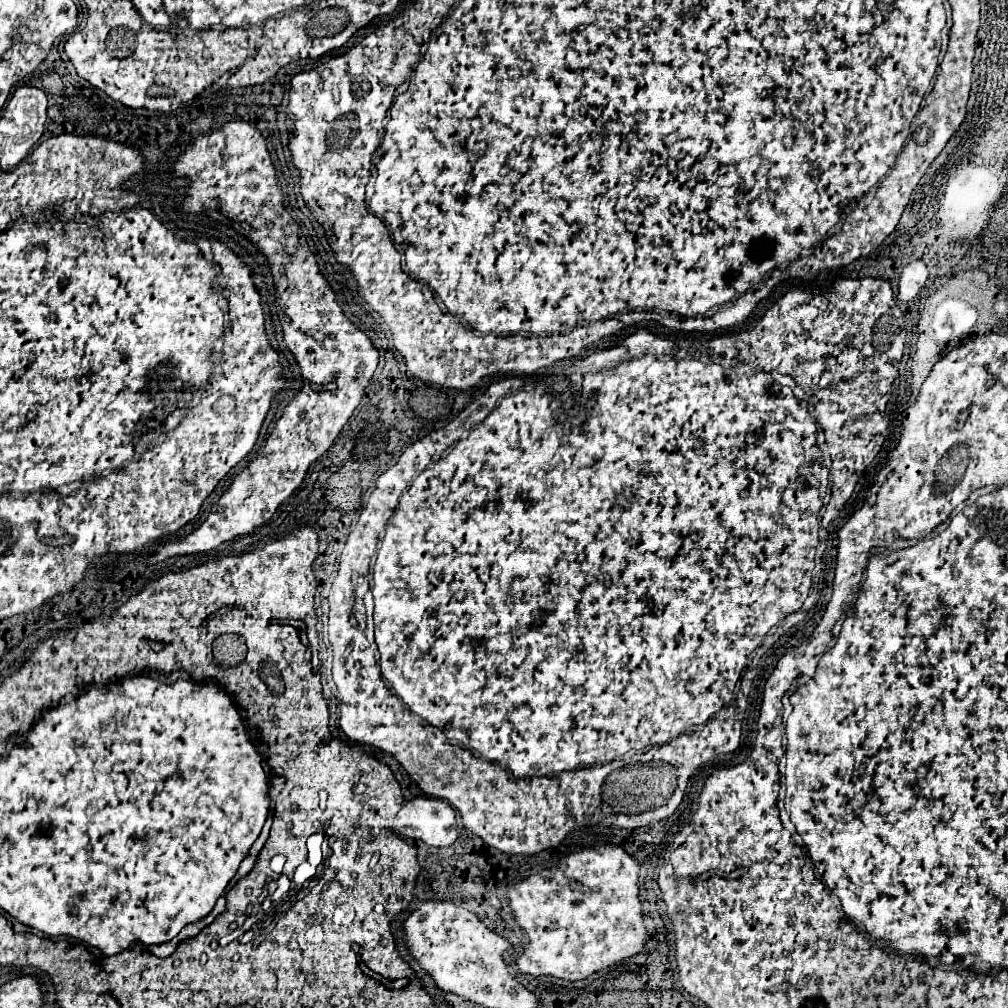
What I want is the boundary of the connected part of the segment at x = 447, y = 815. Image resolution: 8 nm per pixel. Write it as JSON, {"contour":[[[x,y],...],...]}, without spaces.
{"contour":[[[415,798],[402,805],[396,814],[394,830],[404,838],[422,840],[428,846],[452,846],[456,830],[456,812],[438,798]]]}

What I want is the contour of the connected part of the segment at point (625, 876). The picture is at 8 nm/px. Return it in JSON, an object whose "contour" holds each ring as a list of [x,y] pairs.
{"contour":[[[596,842],[590,848],[574,850],[570,856],[561,859],[557,868],[546,868],[516,882],[508,890],[508,902],[518,928],[528,934],[528,946],[522,949],[524,952],[521,951],[520,956],[512,958],[520,972],[576,982],[640,954],[646,944],[646,926],[640,904],[638,872],[640,864],[622,846]]]}

